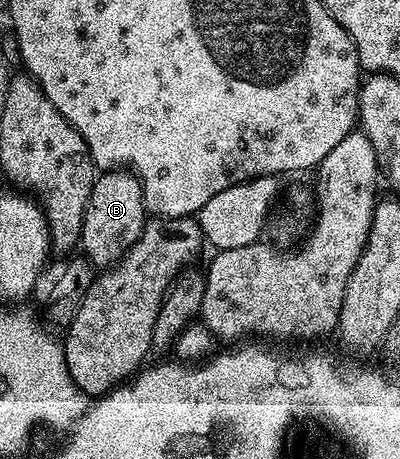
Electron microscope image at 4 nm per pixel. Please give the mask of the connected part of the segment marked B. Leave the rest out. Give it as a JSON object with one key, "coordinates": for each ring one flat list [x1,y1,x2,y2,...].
{"coordinates":[[108,170,97,175,94,186,90,190,88,204,84,207,84,225,80,231,78,241,83,255,88,257,88,261,97,269,107,270,121,260,129,246,140,237,140,231,144,229,146,223,146,209,144,207,144,188,140,185,140,180,127,170]]}

